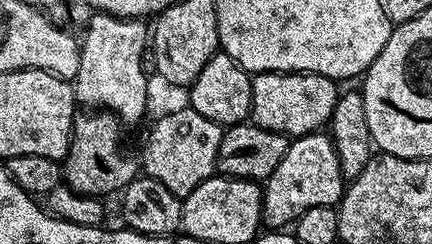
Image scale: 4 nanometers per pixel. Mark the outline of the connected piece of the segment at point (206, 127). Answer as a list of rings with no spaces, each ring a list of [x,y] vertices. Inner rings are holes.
[[[184,105],[181,111],[162,116],[149,129],[144,139],[144,152],[138,155],[143,174],[166,185],[170,193],[184,200],[187,195],[194,193],[194,189],[198,189],[198,185],[202,185],[202,181],[217,174],[218,149],[224,133],[225,128],[210,121],[210,117],[202,117],[202,113],[193,111],[188,105]]]

